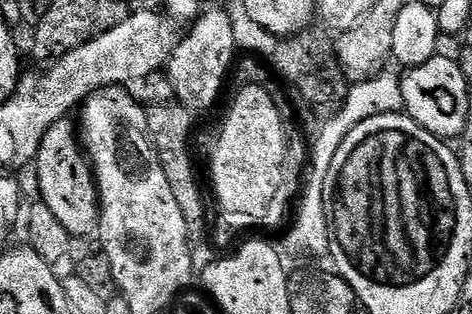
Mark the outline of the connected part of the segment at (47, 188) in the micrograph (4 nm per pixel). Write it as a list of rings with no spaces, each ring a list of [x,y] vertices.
[[[66,117],[53,123],[43,137],[37,150],[37,187],[41,190],[40,202],[55,213],[56,219],[67,228],[71,236],[92,236],[98,230],[101,217],[101,205],[97,193],[95,172],[83,150],[78,128],[74,120]]]

